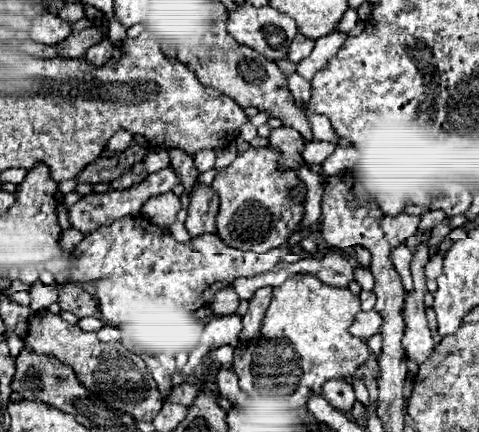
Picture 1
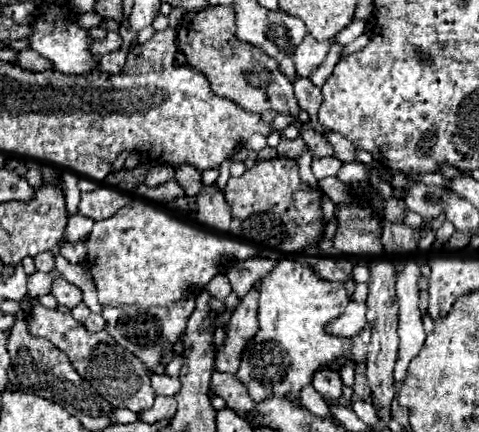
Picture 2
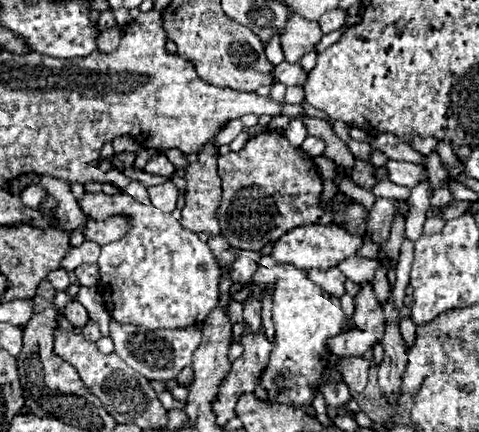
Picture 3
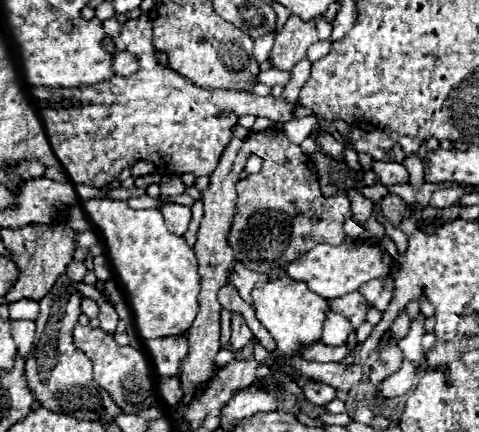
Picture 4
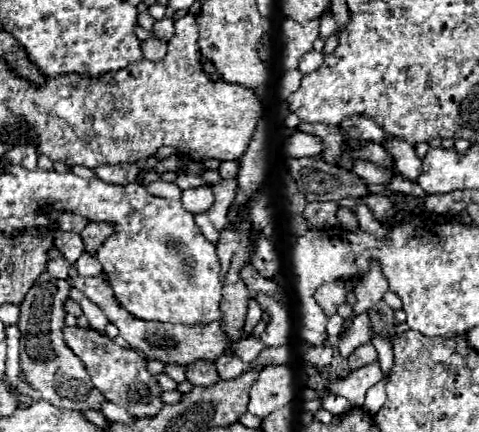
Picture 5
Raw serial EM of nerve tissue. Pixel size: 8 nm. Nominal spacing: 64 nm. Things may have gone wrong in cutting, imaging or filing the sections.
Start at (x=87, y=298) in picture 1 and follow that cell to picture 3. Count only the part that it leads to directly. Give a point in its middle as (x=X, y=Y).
(x=75, y=312)

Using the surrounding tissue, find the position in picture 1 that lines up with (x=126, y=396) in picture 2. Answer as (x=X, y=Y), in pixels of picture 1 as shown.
(x=135, y=404)

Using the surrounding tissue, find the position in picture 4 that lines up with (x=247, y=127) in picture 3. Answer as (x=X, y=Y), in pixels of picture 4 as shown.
(x=243, y=130)

